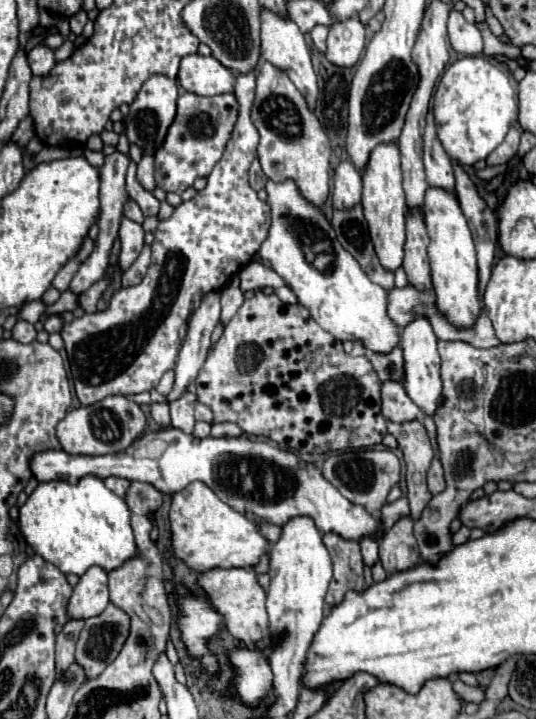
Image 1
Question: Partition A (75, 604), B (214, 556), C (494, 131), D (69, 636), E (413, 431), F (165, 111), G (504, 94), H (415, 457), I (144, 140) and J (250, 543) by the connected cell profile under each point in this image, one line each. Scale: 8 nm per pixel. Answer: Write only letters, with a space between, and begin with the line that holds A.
A
B J
C G
D
E H
F I

